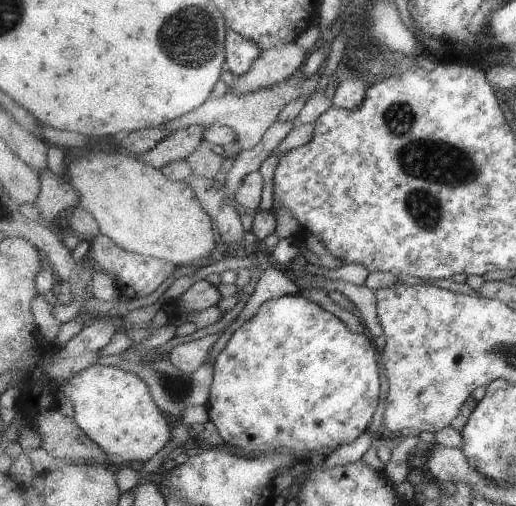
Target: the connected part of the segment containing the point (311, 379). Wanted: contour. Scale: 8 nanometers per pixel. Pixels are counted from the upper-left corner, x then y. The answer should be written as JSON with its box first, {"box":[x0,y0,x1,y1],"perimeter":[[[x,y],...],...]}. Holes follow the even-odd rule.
{"box":[208,295,381,456],"perimeter":[[[285,295],[276,299],[268,300],[263,303],[261,310],[253,318],[250,318],[245,324],[241,325],[229,340],[226,348],[221,352],[216,360],[216,377],[212,386],[212,397],[210,398],[208,411],[209,418],[217,426],[222,438],[225,442],[245,449],[249,452],[269,452],[286,450],[294,453],[304,453],[307,456],[314,453],[324,453],[328,455],[334,449],[345,444],[353,444],[363,432],[367,432],[367,424],[369,424],[369,410],[377,410],[381,406],[381,368],[379,368],[379,353],[374,344],[373,337],[367,332],[353,332],[349,326],[339,316],[335,316],[333,312],[328,312],[299,295]],[[291,374],[299,374],[297,380],[301,378],[301,390],[297,388],[293,390],[281,390],[281,382],[285,384],[285,378]]]}

